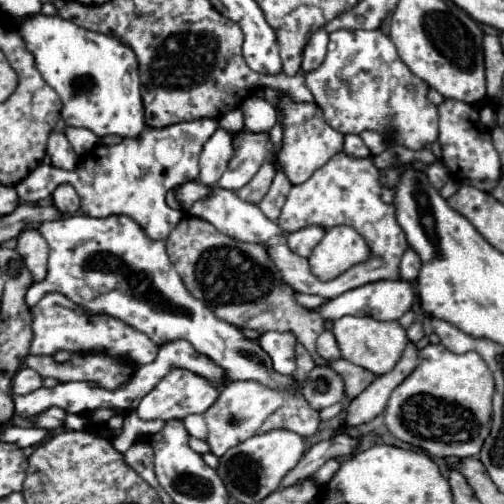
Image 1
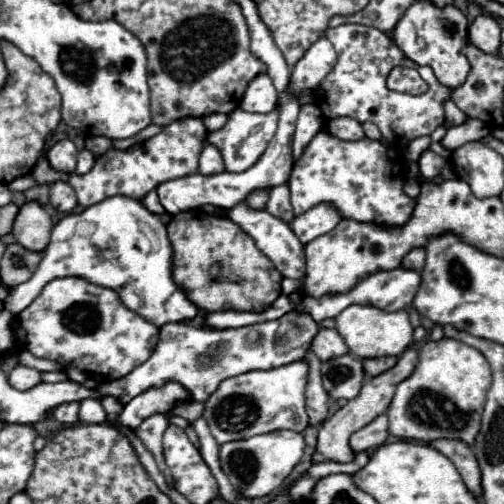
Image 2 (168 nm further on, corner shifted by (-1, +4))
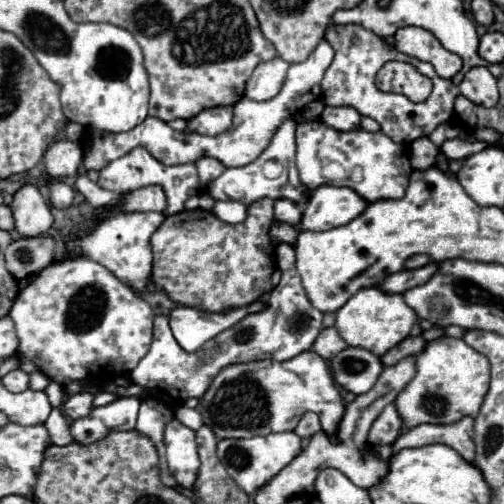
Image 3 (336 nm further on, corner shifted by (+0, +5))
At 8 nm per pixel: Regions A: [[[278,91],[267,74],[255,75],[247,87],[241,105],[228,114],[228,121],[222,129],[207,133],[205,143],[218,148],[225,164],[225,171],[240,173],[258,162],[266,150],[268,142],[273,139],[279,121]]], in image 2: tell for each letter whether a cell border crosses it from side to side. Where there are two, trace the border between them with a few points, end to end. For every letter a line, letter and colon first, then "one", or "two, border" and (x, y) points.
A: two, border (239, 106), (244, 110), (262, 113), (268, 112), (277, 106)

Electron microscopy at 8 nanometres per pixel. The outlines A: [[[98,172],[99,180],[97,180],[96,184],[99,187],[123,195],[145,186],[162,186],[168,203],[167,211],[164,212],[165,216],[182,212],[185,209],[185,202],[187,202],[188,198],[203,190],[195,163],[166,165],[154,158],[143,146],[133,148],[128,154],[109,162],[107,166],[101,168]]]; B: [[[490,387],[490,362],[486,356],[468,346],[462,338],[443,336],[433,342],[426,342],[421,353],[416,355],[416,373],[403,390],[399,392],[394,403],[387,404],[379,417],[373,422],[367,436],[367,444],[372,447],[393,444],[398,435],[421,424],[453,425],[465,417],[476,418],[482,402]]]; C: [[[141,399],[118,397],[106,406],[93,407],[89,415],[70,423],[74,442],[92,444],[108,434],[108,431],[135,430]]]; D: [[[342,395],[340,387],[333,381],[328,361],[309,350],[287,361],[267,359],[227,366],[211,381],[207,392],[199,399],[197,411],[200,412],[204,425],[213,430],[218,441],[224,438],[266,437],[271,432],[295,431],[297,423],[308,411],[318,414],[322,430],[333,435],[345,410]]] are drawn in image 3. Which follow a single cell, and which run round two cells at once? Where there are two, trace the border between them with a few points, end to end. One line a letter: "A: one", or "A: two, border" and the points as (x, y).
A: one
B: two, border (394, 403), (401, 422), (398, 429), (399, 434)
C: one
D: one

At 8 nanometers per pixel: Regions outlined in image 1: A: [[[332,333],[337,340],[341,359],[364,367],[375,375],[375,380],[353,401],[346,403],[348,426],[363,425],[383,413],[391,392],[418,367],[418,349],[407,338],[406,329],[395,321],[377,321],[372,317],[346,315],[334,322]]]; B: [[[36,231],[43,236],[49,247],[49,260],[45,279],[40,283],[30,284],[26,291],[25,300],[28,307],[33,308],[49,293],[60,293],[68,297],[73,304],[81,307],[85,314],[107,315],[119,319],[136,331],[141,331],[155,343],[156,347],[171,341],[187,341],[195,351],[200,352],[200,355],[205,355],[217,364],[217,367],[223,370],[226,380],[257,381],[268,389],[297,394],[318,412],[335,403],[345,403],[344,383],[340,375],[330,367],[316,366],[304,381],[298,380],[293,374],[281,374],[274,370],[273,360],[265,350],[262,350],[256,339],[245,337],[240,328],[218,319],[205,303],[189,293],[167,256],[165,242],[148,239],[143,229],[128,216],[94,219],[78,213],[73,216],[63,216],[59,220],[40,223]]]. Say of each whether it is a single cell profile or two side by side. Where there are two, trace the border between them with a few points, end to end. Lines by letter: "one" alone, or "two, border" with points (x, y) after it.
A: two, border (409, 342), (404, 346), (400, 357), (392, 367), (383, 374), (376, 376)
B: one

